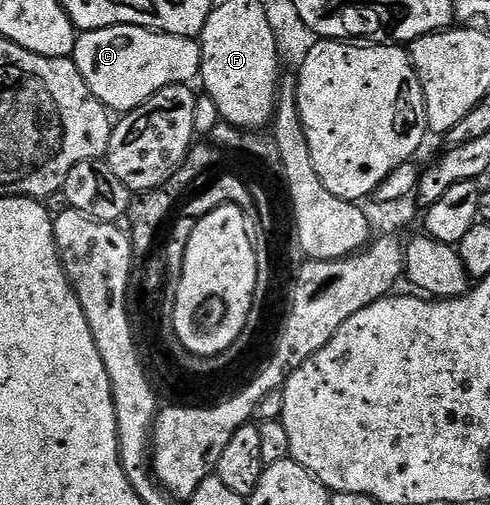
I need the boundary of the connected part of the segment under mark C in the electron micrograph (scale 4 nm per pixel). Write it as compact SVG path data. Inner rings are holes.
M117 24L81 33L74 41L72 59L84 82L88 82L88 90L100 98L102 105L111 113L125 114L168 86L197 81L202 71L202 46L189 36Z

